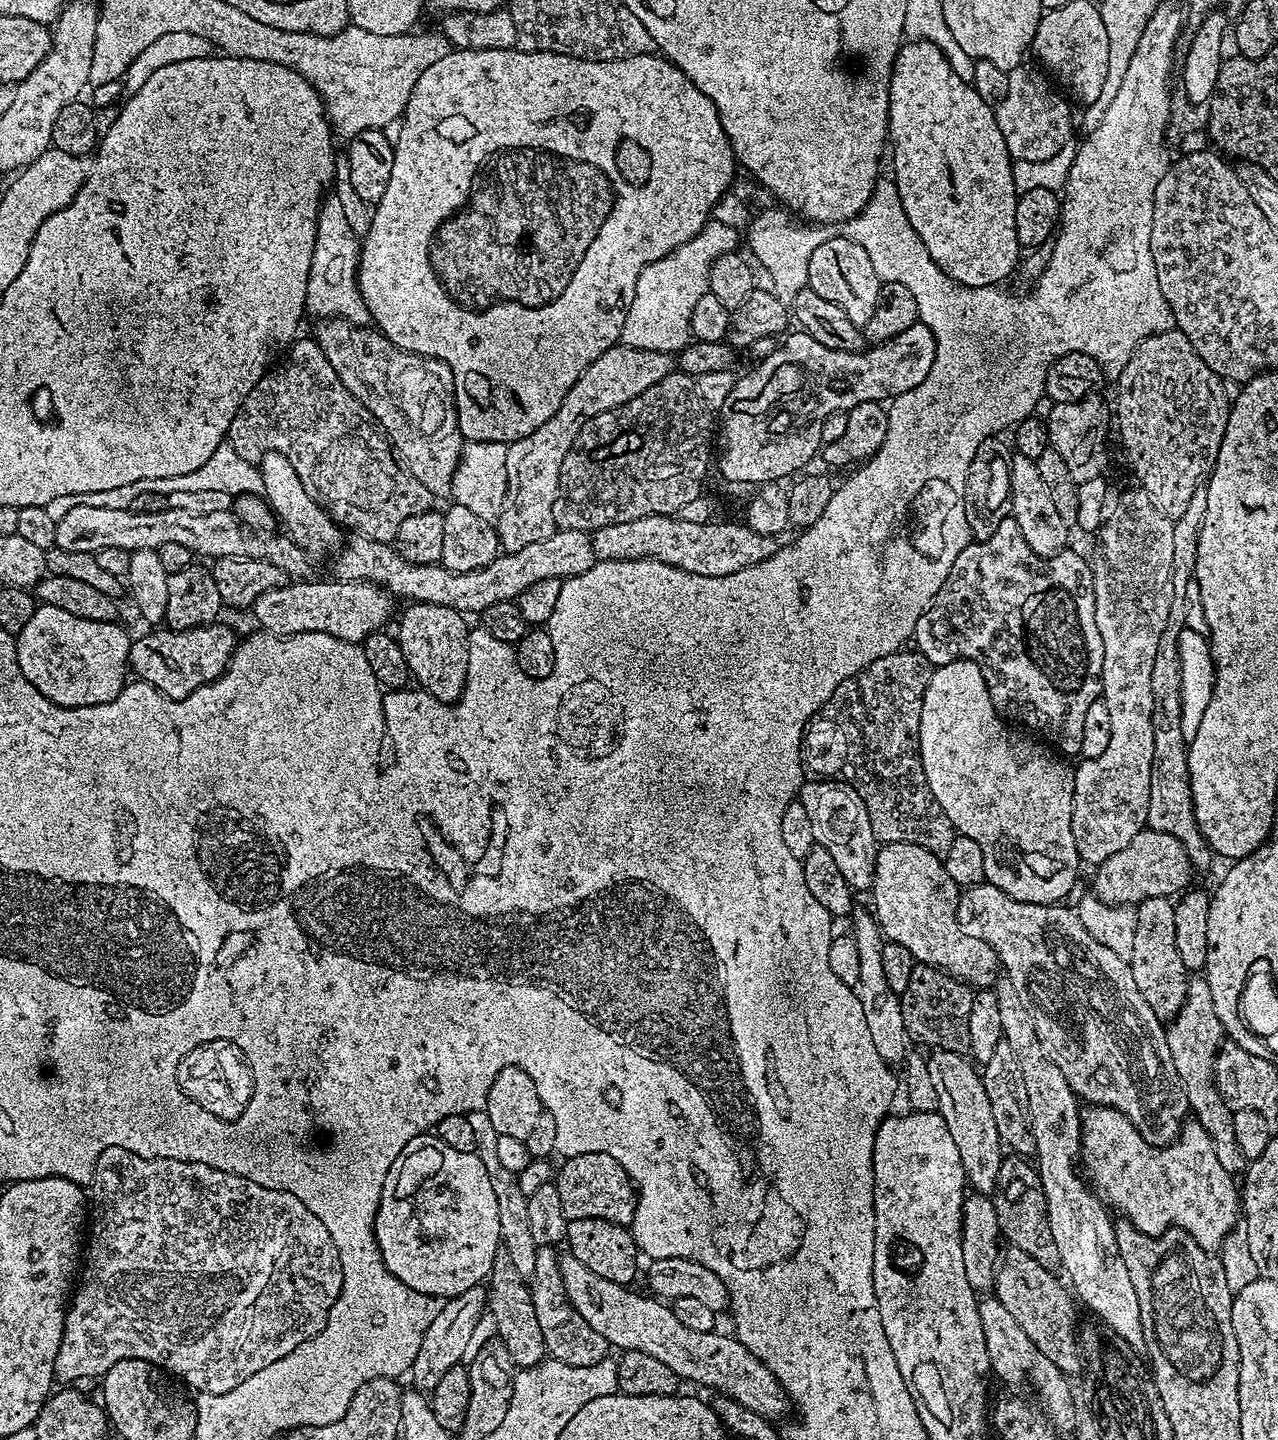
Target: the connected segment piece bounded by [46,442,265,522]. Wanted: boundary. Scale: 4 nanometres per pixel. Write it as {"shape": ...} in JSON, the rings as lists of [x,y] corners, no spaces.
{"shape":[[[228,443],[220,444],[210,456],[210,460],[197,470],[189,474],[180,474],[171,478],[148,478],[132,482],[130,486],[118,486],[111,490],[95,492],[94,494],[62,495],[59,498],[51,499],[47,503],[46,510],[50,518],[56,522],[60,521],[67,511],[74,509],[76,505],[95,507],[109,507],[110,509],[128,509],[133,499],[145,492],[156,492],[168,497],[175,492],[199,492],[199,491],[221,491],[230,495],[263,495],[265,486],[259,467],[251,461],[241,458],[240,455]]]}

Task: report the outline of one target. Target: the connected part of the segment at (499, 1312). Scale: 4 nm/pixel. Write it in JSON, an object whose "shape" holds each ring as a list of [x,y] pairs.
{"shape":[[[501,1246],[494,1254],[494,1266],[490,1270],[486,1281],[488,1294],[487,1311],[490,1320],[496,1323],[495,1334],[499,1342],[504,1344],[509,1356],[517,1369],[532,1368],[545,1359],[546,1349],[542,1338],[542,1326],[538,1326],[538,1318],[534,1314],[532,1289],[526,1283],[526,1278],[518,1274],[510,1254]]]}

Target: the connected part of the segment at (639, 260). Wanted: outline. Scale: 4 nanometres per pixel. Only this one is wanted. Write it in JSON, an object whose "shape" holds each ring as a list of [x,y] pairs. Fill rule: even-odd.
{"shape":[[[515,47],[515,48],[507,48],[507,49],[506,49],[506,50],[462,50],[462,49],[461,49],[461,48],[458,48],[458,49],[455,49],[455,50],[450,50],[450,51],[448,51],[448,53],[447,53],[447,54],[446,54],[446,58],[438,58],[438,62],[434,62],[434,66],[429,66],[429,68],[427,68],[427,69],[426,69],[426,70],[422,70],[422,78],[418,78],[418,82],[414,82],[414,90],[413,90],[413,91],[412,91],[412,93],[411,93],[411,94],[410,94],[410,102],[406,102],[406,106],[405,106],[405,107],[404,107],[404,114],[403,114],[403,117],[402,117],[402,123],[401,123],[401,124],[400,124],[400,125],[399,125],[399,128],[400,128],[400,127],[401,127],[401,128],[400,128],[400,133],[398,133],[398,134],[397,134],[397,136],[394,136],[394,147],[395,147],[395,150],[396,150],[396,153],[395,153],[395,154],[394,154],[394,170],[390,170],[390,182],[389,182],[389,183],[388,183],[388,185],[387,185],[387,186],[386,186],[386,194],[382,194],[382,198],[381,198],[381,199],[380,199],[380,200],[379,200],[379,201],[378,201],[378,203],[377,203],[377,204],[375,204],[375,205],[374,205],[374,211],[373,211],[373,212],[376,212],[376,213],[374,213],[374,214],[373,214],[373,216],[372,216],[372,220],[371,220],[371,219],[369,219],[369,220],[368,220],[368,221],[367,221],[367,226],[368,226],[368,233],[367,233],[367,234],[366,234],[366,235],[364,235],[364,237],[363,237],[363,238],[362,238],[362,243],[361,243],[361,245],[360,245],[360,268],[359,268],[359,269],[358,269],[358,270],[357,270],[357,271],[356,271],[356,281],[358,281],[358,282],[359,282],[359,284],[360,284],[360,293],[361,293],[361,294],[362,294],[362,298],[363,298],[363,299],[364,299],[364,301],[365,301],[365,302],[366,302],[366,306],[367,306],[367,307],[368,307],[368,314],[369,314],[369,317],[370,317],[370,320],[371,320],[371,323],[372,323],[372,324],[373,324],[373,325],[375,325],[375,327],[376,327],[376,328],[377,328],[377,329],[379,329],[379,331],[381,331],[381,332],[383,332],[383,334],[384,334],[384,336],[385,336],[385,337],[386,337],[386,338],[390,338],[390,342],[394,342],[394,343],[395,343],[395,344],[396,344],[396,345],[398,345],[398,346],[399,346],[399,347],[400,347],[400,348],[405,348],[405,349],[406,349],[406,350],[407,350],[407,352],[417,352],[417,353],[418,353],[418,355],[420,355],[420,356],[428,356],[428,357],[429,357],[429,358],[431,358],[431,360],[443,360],[443,361],[444,361],[444,364],[445,364],[445,365],[446,365],[446,366],[450,366],[450,370],[451,370],[451,371],[452,371],[452,374],[453,374],[453,377],[454,377],[454,391],[455,391],[455,394],[456,394],[456,415],[457,415],[457,417],[458,417],[458,432],[459,432],[459,435],[460,435],[460,436],[461,436],[461,437],[463,437],[463,439],[464,439],[464,440],[465,440],[465,441],[468,441],[468,442],[471,442],[471,441],[473,441],[473,440],[477,440],[477,441],[478,441],[478,442],[498,442],[498,443],[499,443],[499,444],[506,444],[506,445],[509,445],[509,444],[512,444],[512,443],[513,443],[513,442],[514,442],[514,441],[516,441],[516,440],[517,440],[517,439],[518,439],[518,438],[526,438],[526,434],[530,434],[530,433],[531,433],[531,432],[533,432],[533,431],[534,431],[534,430],[538,430],[538,426],[542,426],[542,422],[546,422],[546,418],[551,418],[551,416],[552,416],[552,415],[554,415],[554,410],[558,410],[558,406],[562,406],[562,398],[566,398],[566,394],[567,394],[567,393],[568,393],[568,391],[569,391],[569,390],[570,390],[570,386],[574,386],[574,382],[578,382],[578,378],[579,378],[579,377],[580,377],[580,376],[581,376],[581,374],[583,374],[583,372],[584,372],[584,371],[585,371],[585,370],[586,370],[586,366],[590,366],[590,362],[594,362],[594,361],[595,361],[595,360],[596,360],[596,359],[597,359],[597,358],[598,358],[598,357],[599,357],[599,356],[600,356],[600,355],[601,355],[601,354],[602,354],[602,353],[604,353],[604,352],[605,352],[605,351],[606,351],[606,350],[610,350],[610,349],[611,349],[611,348],[614,348],[614,347],[617,347],[617,344],[618,344],[618,341],[619,341],[619,339],[620,339],[620,331],[621,331],[621,330],[622,330],[622,326],[623,326],[623,325],[624,325],[624,323],[625,323],[625,322],[626,322],[626,314],[627,314],[627,313],[628,313],[628,307],[629,307],[629,306],[630,306],[630,302],[631,302],[631,301],[632,301],[632,299],[633,299],[633,298],[634,298],[634,286],[638,286],[638,274],[642,274],[642,270],[643,270],[643,269],[644,269],[644,267],[646,267],[646,266],[647,266],[647,264],[649,264],[649,263],[650,263],[650,262],[658,262],[658,258],[662,258],[662,257],[663,257],[663,256],[664,256],[664,255],[665,255],[665,254],[666,254],[666,253],[667,253],[667,252],[670,252],[670,251],[672,251],[672,249],[673,249],[673,248],[677,248],[677,247],[678,247],[678,246],[682,246],[682,242],[686,242],[686,241],[687,241],[687,240],[689,240],[689,239],[690,239],[690,238],[694,238],[694,234],[698,234],[698,230],[702,230],[702,226],[703,226],[703,225],[704,225],[704,223],[705,223],[705,222],[707,222],[707,220],[709,220],[709,218],[710,218],[710,213],[711,213],[711,211],[712,211],[712,207],[714,207],[714,206],[715,206],[715,204],[716,204],[716,203],[718,203],[718,202],[719,202],[719,200],[720,200],[720,198],[721,198],[721,196],[723,196],[723,195],[724,195],[724,193],[725,193],[725,192],[727,192],[727,191],[729,191],[729,189],[731,189],[731,188],[732,188],[732,187],[733,187],[733,185],[732,185],[732,179],[734,179],[734,178],[735,178],[735,176],[736,176],[736,172],[737,172],[737,173],[738,173],[738,165],[737,165],[737,163],[736,163],[736,155],[735,155],[735,154],[734,154],[734,150],[733,150],[733,149],[732,149],[732,147],[731,147],[731,146],[730,146],[730,138],[726,138],[726,130],[722,130],[722,122],[721,122],[721,121],[720,121],[720,119],[719,119],[719,118],[718,118],[718,110],[717,110],[717,109],[716,109],[716,107],[715,107],[715,106],[714,106],[714,102],[710,102],[710,98],[706,98],[706,94],[702,94],[702,90],[698,90],[698,86],[694,86],[694,82],[690,82],[690,78],[686,78],[686,74],[682,74],[682,70],[678,70],[678,66],[677,66],[677,65],[676,65],[676,64],[671,64],[671,62],[669,62],[669,60],[665,60],[665,59],[664,59],[664,57],[663,57],[663,55],[660,55],[660,54],[655,54],[655,55],[656,55],[656,56],[651,56],[651,54],[650,54],[650,53],[648,53],[648,52],[644,52],[644,53],[642,53],[642,54],[641,54],[641,56],[631,56],[631,54],[628,54],[628,55],[625,55],[625,56],[624,56],[624,57],[623,57],[623,58],[621,58],[621,59],[618,59],[618,60],[579,60],[579,59],[578,59],[578,58],[574,58],[574,57],[573,57],[573,56],[555,56],[555,55],[554,55],[554,53],[552,53],[552,52],[522,52],[522,51],[520,51],[520,49],[519,49],[519,48],[517,48],[517,47]]]}

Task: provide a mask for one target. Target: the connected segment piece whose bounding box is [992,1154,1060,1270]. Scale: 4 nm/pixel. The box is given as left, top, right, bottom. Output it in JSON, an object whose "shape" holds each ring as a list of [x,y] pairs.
{"shape":[[[1005,1155],[998,1170],[992,1204],[998,1214],[1000,1235],[1009,1245],[1024,1250],[1035,1262],[1040,1262],[1046,1269],[1052,1270],[1059,1265],[1060,1255],[1058,1246],[1054,1246],[1054,1234],[1050,1234],[1046,1198],[1040,1189],[1040,1173],[1020,1156],[1023,1155]]]}

